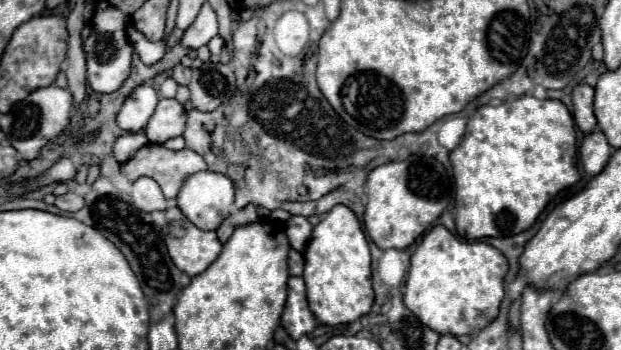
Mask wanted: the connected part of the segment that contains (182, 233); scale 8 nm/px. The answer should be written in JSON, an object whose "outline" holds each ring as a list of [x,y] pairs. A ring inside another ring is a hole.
{"outline":[[[169,207],[165,215],[165,245],[173,263],[189,277],[203,273],[221,253],[217,233],[197,229],[177,207]]]}

